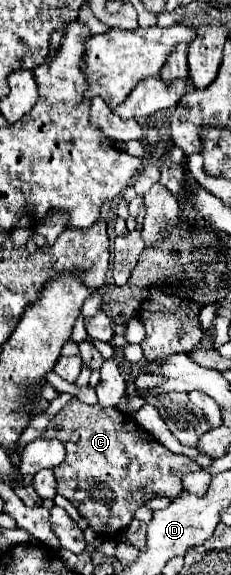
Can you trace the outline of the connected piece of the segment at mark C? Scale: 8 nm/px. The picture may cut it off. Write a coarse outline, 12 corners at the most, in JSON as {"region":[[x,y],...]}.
{"region":[[76,397],[44,439],[64,495],[100,537],[200,471],[132,415]]}

